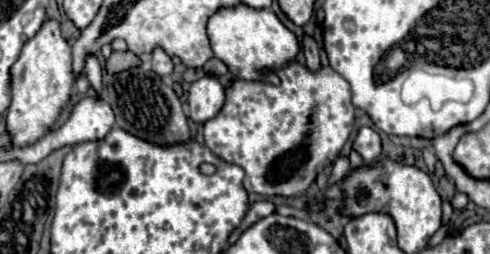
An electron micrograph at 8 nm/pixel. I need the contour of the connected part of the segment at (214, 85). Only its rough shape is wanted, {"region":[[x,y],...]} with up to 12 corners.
{"region":[[213,75],[189,89],[189,117],[205,123],[225,101],[223,83]]}

